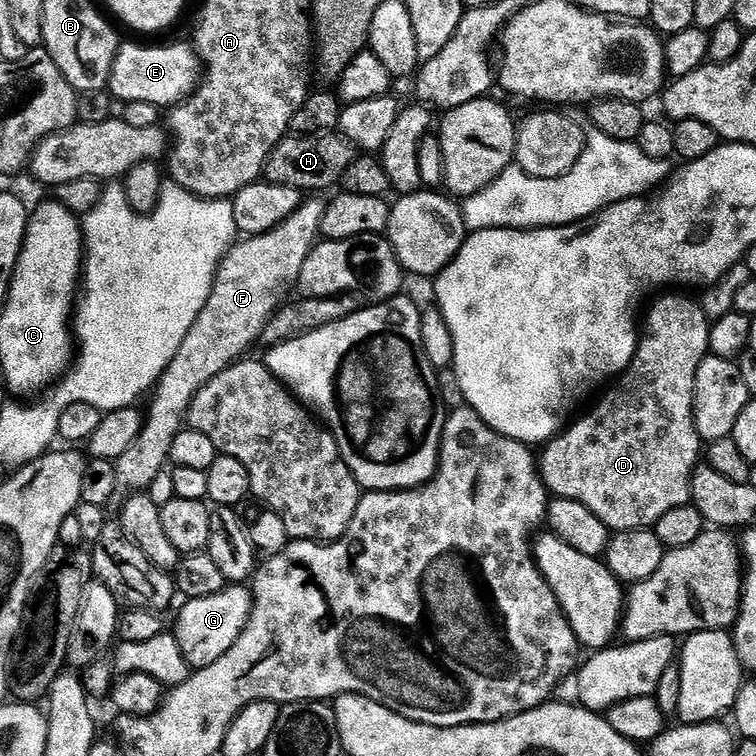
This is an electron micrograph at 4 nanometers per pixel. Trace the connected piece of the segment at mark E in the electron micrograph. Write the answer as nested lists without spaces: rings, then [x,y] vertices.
[[[121,43],[120,49],[116,51],[114,66],[110,70],[107,91],[113,92],[120,102],[150,102],[161,110],[171,109],[182,103],[196,91],[202,80],[202,65],[199,57],[191,47],[184,44],[160,44],[157,48],[143,48],[140,44]]]

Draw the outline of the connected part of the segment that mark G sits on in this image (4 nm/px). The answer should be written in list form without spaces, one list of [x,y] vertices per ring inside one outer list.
[[[229,583],[218,594],[206,598],[185,599],[176,616],[174,635],[189,669],[195,670],[218,662],[234,642],[246,630],[246,622],[252,613],[252,589],[244,584]]]

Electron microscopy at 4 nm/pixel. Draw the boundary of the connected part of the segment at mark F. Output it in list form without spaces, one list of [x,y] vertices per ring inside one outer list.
[[[305,199],[299,210],[273,232],[241,239],[220,259],[210,298],[194,326],[190,326],[190,334],[182,338],[178,354],[174,354],[170,366],[166,366],[157,380],[151,393],[152,405],[148,412],[146,408],[144,425],[134,446],[114,461],[121,489],[129,488],[127,491],[132,494],[143,493],[154,478],[165,471],[170,446],[185,427],[188,408],[198,390],[218,378],[222,370],[237,363],[247,353],[244,351],[263,337],[264,328],[271,322],[273,314],[289,299],[288,291],[299,285],[302,262],[306,262],[318,243],[324,204],[316,200],[319,199]]]

